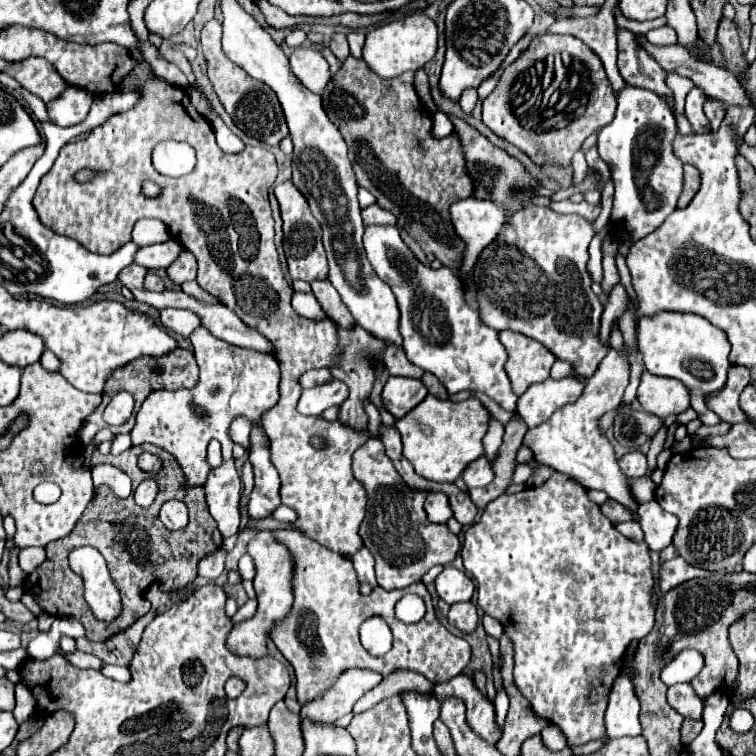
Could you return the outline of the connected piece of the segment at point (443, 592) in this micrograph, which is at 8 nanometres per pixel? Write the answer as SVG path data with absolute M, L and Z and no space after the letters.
M446 566L436 578L436 592L446 604L466 602L474 594L474 584L466 576L466 572L454 566Z

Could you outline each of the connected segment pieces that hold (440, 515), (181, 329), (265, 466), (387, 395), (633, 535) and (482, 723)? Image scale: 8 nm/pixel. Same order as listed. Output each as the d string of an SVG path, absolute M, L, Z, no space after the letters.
M432 492L426 498L424 510L428 514L428 520L434 524L444 524L448 518L452 518L450 502L448 502L448 496L444 492Z
M164 308L160 310L160 320L166 328L170 328L176 334L182 334L184 338L188 338L196 328L202 326L200 316L184 308Z
M256 426L252 430L250 440L250 462L254 464L254 490L250 494L248 512L252 518L266 518L276 506L280 506L280 478L270 462L268 446L264 444L264 438Z
M390 376L382 390L382 404L394 418L402 418L408 410L420 404L426 394L428 390L420 380Z
M624 522L616 525L615 527L621 534L630 540L633 540L635 542L642 542L644 539L644 534L638 522Z
M456 676L452 678L452 682L436 684L434 694L438 700L444 700L450 696L462 698L462 702L466 704L466 722L470 730L476 732L488 744L496 744L500 740L502 730L496 724L494 706L490 704L490 700L486 700L480 694L480 690L474 686L472 680L468 680L466 676Z

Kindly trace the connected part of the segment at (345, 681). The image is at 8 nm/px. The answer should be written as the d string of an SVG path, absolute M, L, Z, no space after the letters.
M350 668L340 674L340 678L322 692L316 700L308 702L302 716L310 716L318 722L336 722L338 718L352 712L352 706L374 686L382 682L382 674L362 668Z

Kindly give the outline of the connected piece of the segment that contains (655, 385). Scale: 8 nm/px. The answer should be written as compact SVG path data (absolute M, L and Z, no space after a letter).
M644 370L640 376L638 402L646 412L658 418L680 414L690 406L688 388L680 380L652 376L648 370Z

